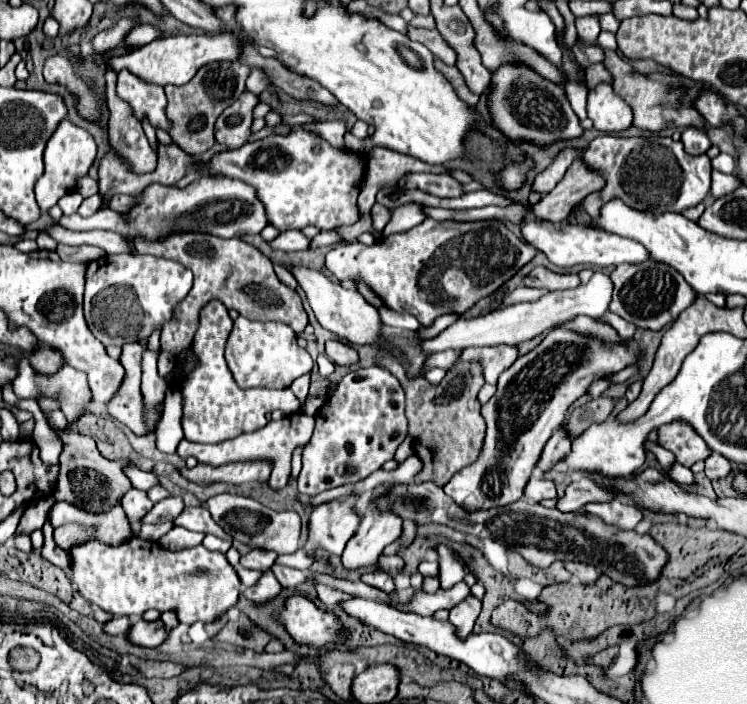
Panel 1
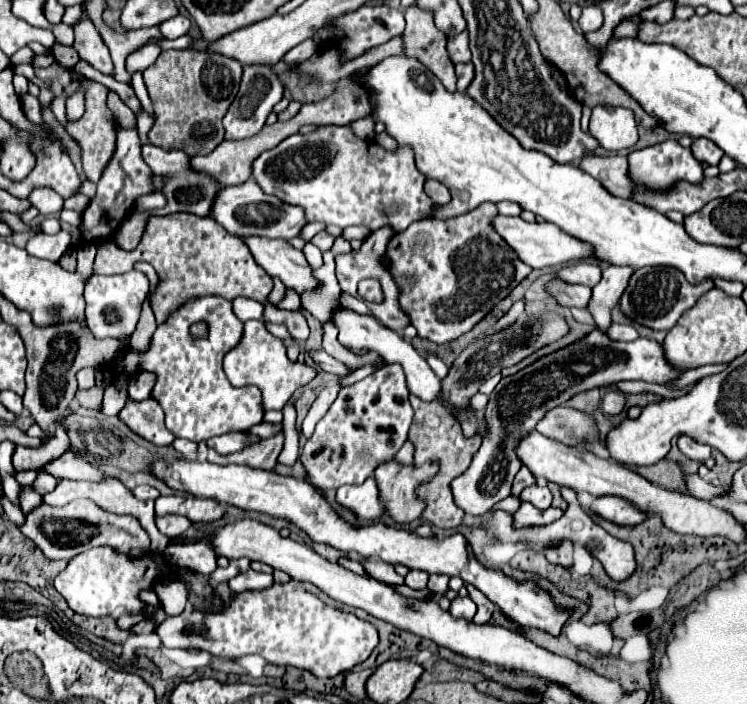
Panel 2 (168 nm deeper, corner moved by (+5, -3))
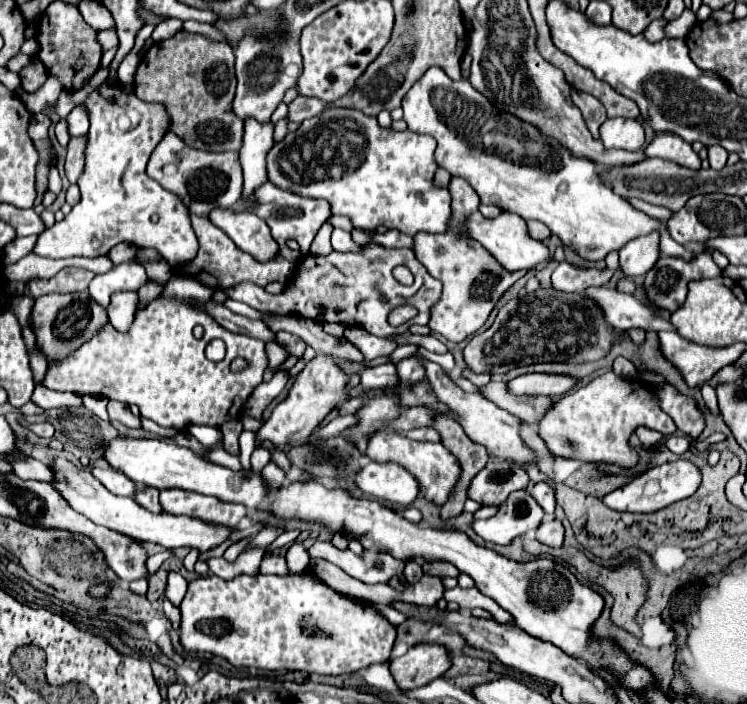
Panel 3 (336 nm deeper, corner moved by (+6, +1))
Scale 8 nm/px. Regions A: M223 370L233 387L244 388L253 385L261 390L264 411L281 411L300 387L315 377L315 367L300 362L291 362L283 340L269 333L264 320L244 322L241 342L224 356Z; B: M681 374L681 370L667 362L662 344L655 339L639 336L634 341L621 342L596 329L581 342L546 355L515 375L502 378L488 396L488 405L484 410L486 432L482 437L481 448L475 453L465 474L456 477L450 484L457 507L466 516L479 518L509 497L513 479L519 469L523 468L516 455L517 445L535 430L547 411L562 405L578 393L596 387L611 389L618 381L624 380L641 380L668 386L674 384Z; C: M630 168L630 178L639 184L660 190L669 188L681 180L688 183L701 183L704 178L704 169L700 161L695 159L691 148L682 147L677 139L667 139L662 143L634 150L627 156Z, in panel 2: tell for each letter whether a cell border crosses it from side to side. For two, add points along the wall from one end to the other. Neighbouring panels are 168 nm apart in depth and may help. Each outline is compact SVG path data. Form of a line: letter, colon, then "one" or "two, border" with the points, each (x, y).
A: one
B: one
C: one

